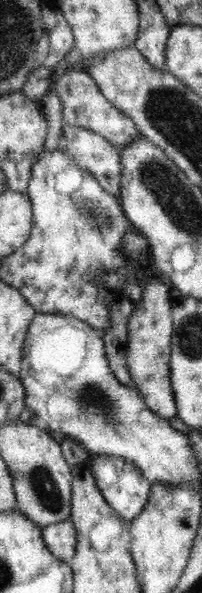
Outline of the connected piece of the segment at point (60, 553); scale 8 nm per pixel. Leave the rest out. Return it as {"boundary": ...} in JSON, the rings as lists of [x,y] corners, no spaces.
{"boundary":[[[71,519],[62,522],[49,524],[41,530],[46,548],[56,557],[56,559],[70,564],[74,559],[77,532]]]}

